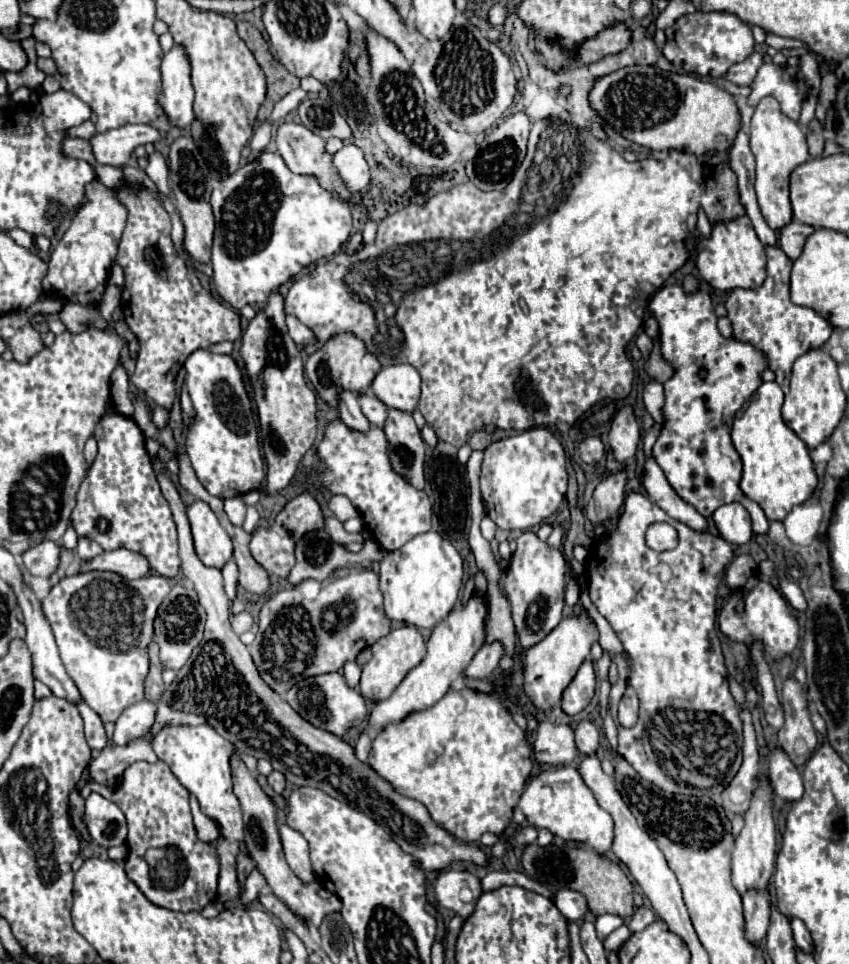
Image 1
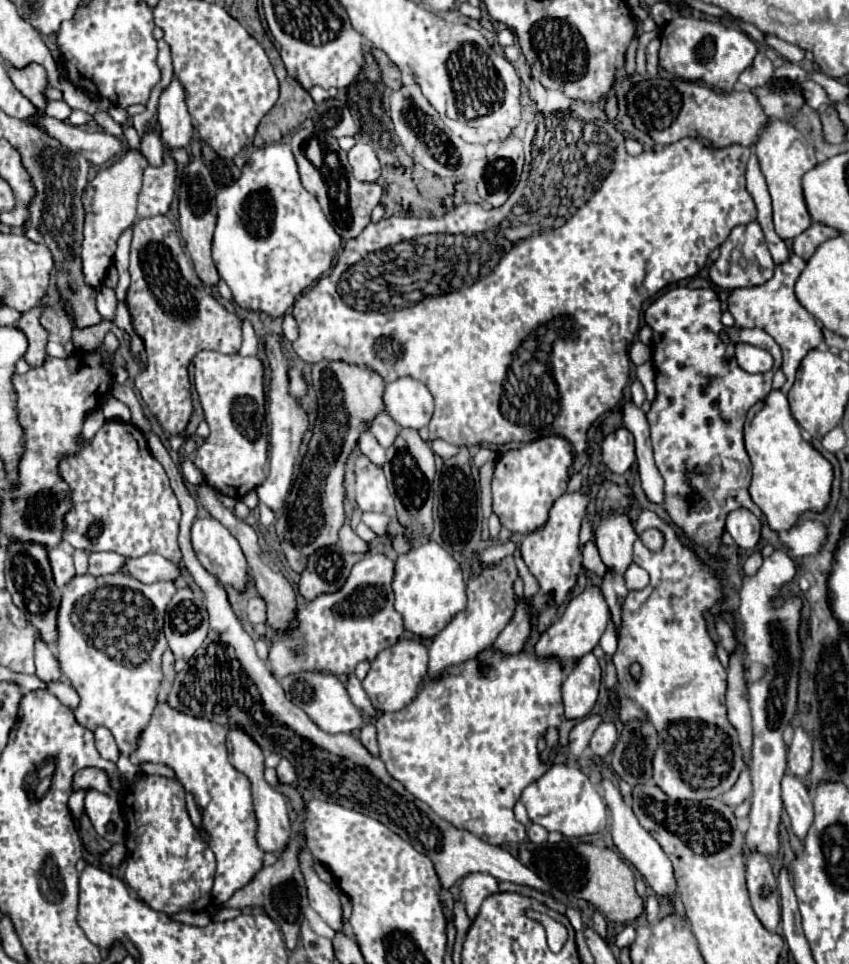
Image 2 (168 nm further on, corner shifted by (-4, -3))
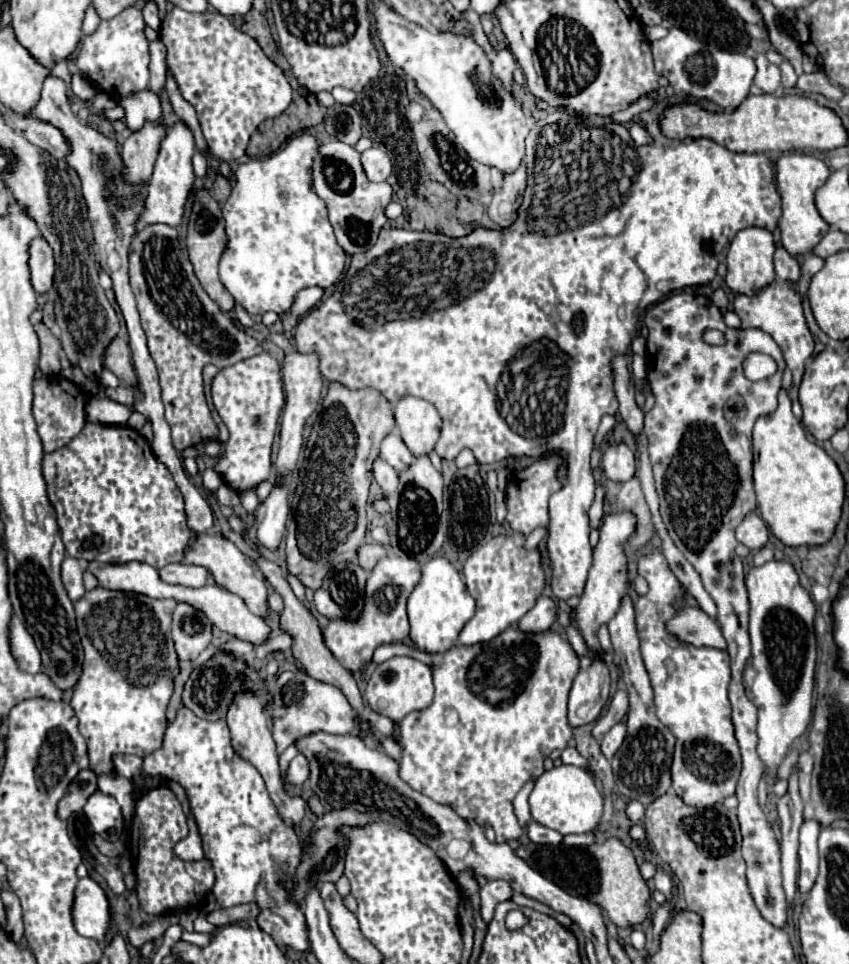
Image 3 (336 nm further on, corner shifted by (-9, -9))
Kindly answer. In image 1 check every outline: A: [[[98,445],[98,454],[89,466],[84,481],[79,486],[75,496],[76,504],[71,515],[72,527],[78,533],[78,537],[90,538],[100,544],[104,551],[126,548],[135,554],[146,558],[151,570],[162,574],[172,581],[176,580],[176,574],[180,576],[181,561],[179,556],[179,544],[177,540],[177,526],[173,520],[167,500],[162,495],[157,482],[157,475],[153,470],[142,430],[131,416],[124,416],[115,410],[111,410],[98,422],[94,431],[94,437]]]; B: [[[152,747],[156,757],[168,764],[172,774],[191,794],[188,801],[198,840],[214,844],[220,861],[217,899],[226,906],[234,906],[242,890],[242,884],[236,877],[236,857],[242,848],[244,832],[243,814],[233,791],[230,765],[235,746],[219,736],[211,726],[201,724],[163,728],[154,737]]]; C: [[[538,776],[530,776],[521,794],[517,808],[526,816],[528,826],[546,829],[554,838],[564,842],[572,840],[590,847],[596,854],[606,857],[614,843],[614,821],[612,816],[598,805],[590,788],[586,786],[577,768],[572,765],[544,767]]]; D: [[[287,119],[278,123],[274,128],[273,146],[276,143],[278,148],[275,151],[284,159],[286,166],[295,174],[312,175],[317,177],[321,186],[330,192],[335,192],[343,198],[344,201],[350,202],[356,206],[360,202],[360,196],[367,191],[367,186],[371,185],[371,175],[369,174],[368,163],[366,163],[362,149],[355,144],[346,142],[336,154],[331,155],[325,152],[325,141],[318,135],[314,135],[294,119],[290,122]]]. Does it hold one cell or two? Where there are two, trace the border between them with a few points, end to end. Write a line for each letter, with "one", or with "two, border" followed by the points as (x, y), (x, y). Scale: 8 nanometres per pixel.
A: one
B: two, border (191, 795), (197, 799), (199, 808), (219, 828), (219, 836), (214, 844)
C: one
D: two, border (333, 155), (332, 165), (338, 179), (357, 195)

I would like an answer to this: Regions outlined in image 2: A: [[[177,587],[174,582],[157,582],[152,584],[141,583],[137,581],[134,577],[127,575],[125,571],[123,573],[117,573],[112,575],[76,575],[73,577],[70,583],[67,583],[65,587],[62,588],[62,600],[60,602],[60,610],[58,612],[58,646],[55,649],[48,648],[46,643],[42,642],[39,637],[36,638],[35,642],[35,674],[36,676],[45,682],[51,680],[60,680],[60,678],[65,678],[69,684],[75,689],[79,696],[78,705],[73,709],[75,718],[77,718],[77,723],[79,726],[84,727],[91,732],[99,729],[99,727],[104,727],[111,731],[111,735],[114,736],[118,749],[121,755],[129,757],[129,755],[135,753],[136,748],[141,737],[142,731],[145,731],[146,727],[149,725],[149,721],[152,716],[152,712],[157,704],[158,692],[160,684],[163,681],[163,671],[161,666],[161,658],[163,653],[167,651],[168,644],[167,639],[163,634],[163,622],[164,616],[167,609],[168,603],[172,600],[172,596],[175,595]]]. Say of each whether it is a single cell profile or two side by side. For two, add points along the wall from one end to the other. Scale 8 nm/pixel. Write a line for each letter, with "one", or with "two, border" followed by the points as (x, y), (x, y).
A: two, border (54, 649), (54, 656), (63, 677)

